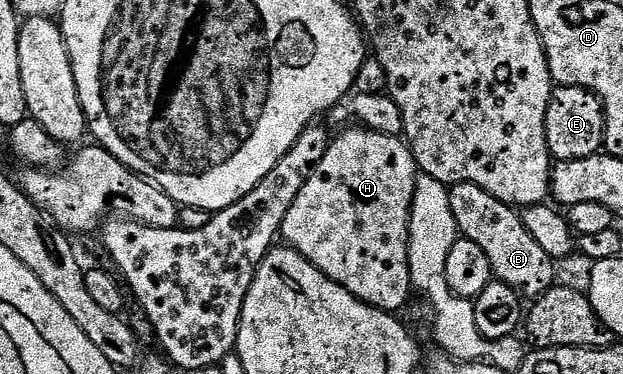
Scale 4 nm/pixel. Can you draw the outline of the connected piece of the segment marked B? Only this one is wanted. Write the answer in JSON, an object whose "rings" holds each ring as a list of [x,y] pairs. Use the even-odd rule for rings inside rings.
{"rings":[[[473,183],[451,184],[448,196],[450,197],[450,210],[454,213],[456,230],[463,238],[474,241],[474,245],[482,248],[486,258],[490,260],[493,276],[499,282],[510,286],[520,297],[528,301],[535,301],[553,286],[557,264],[530,237],[526,229],[521,212],[517,208],[498,201],[486,189]]]}

